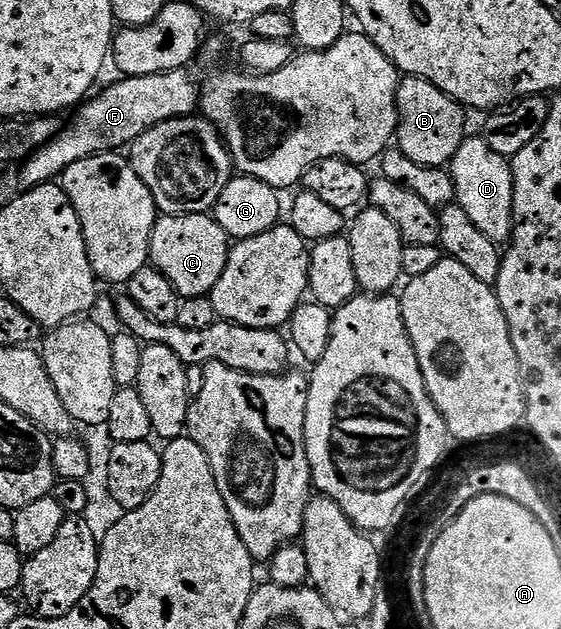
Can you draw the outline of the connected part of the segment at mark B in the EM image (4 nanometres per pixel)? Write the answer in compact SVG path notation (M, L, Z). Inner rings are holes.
M416 75L401 78L396 94L399 151L423 167L447 168L466 137L464 115L465 108L430 81Z

